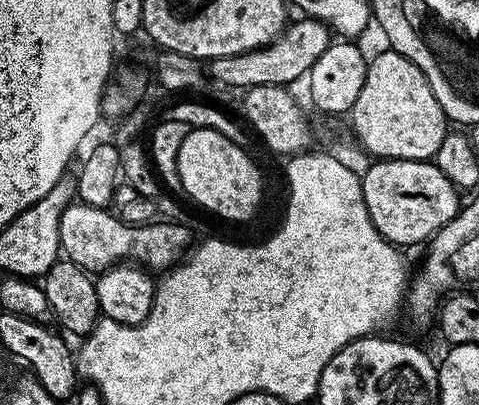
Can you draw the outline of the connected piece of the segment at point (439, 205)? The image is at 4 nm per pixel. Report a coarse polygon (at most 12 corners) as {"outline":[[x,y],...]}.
{"outline":[[376,159],[360,183],[393,245],[423,246],[460,212],[432,161]]}

